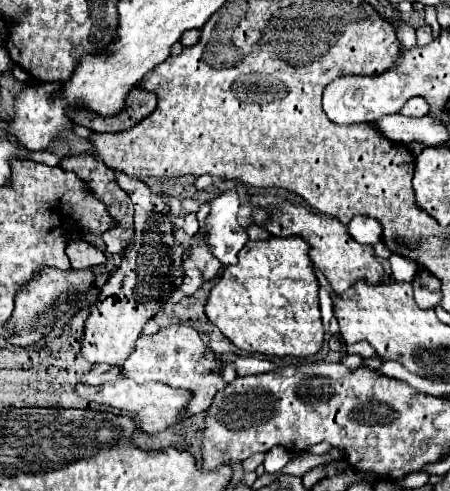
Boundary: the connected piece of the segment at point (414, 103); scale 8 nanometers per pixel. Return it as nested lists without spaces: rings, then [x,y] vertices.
[[[412,98],[402,106],[400,114],[404,114],[404,116],[426,116],[428,114],[428,102],[424,102],[424,98]]]

